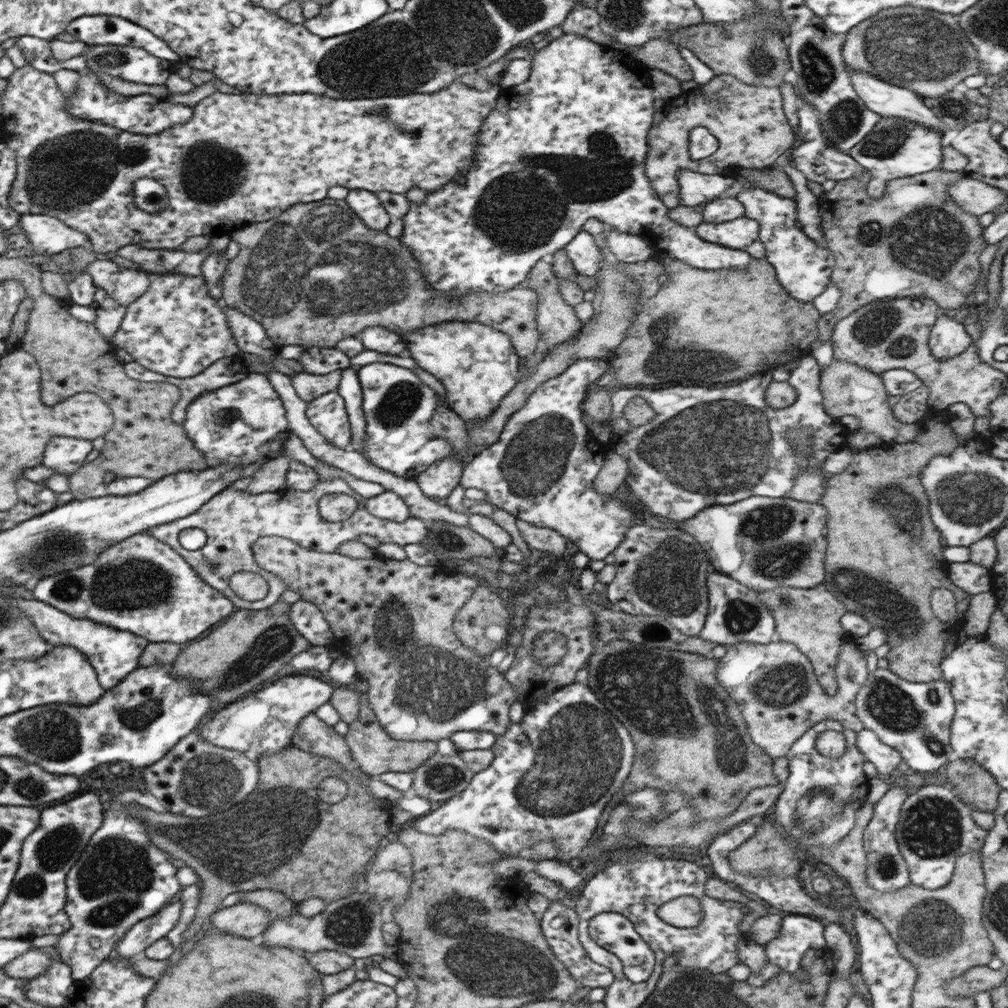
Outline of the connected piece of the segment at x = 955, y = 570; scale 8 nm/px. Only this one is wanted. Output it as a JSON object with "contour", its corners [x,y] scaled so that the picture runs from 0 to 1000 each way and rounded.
{"contour":[[[962,557],[941,559],[939,571],[946,580],[964,591],[981,587],[984,583],[982,565]]]}

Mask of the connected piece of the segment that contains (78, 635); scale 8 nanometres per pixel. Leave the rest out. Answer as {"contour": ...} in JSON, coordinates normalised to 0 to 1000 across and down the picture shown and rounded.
{"contour":[[[10,593],[8,598],[12,602],[18,601],[18,604],[22,604],[29,612],[28,614],[38,622],[40,630],[52,638],[52,641],[67,639],[80,645],[95,664],[98,679],[102,680],[103,685],[114,682],[131,666],[138,663],[139,655],[149,637],[145,632],[137,631],[135,628],[116,625],[91,615],[80,615],[80,613],[68,611],[67,608],[40,595]]]}

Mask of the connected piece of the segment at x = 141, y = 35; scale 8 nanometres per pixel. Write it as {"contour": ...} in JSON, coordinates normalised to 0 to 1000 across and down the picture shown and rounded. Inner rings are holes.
{"contour":[[[79,16],[66,27],[66,32],[84,47],[91,44],[133,46],[161,60],[179,60],[165,41],[153,36],[146,28],[117,16]]]}

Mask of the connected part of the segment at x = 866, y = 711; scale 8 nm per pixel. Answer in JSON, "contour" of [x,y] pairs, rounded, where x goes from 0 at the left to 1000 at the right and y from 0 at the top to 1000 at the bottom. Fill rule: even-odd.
{"contour":[[[870,663],[852,685],[848,702],[856,723],[865,724],[876,738],[891,744],[908,766],[927,769],[931,762],[949,753],[942,737],[948,697],[938,674],[906,677],[893,673],[882,664]]]}

